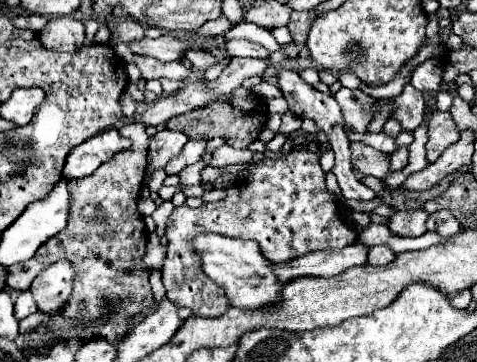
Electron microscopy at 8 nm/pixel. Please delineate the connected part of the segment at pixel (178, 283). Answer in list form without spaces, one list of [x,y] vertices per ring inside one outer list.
[[[291,151],[279,159],[263,159],[255,167],[251,167],[251,181],[237,183],[227,187],[225,199],[217,203],[203,203],[197,209],[191,209],[187,205],[177,207],[171,213],[171,225],[166,227],[165,236],[169,239],[167,245],[167,259],[163,263],[163,285],[167,291],[167,299],[177,305],[177,307],[189,307],[193,315],[199,317],[219,317],[223,315],[231,303],[227,301],[227,295],[201,269],[201,257],[190,245],[191,239],[195,239],[199,233],[209,231],[209,233],[219,233],[225,237],[235,237],[235,239],[255,239],[261,245],[263,255],[271,263],[285,263],[291,261],[299,255],[319,251],[319,249],[343,249],[351,243],[355,243],[355,231],[347,225],[345,217],[341,215],[339,205],[333,201],[329,191],[325,189],[325,173],[319,165],[319,155],[313,151]]]

